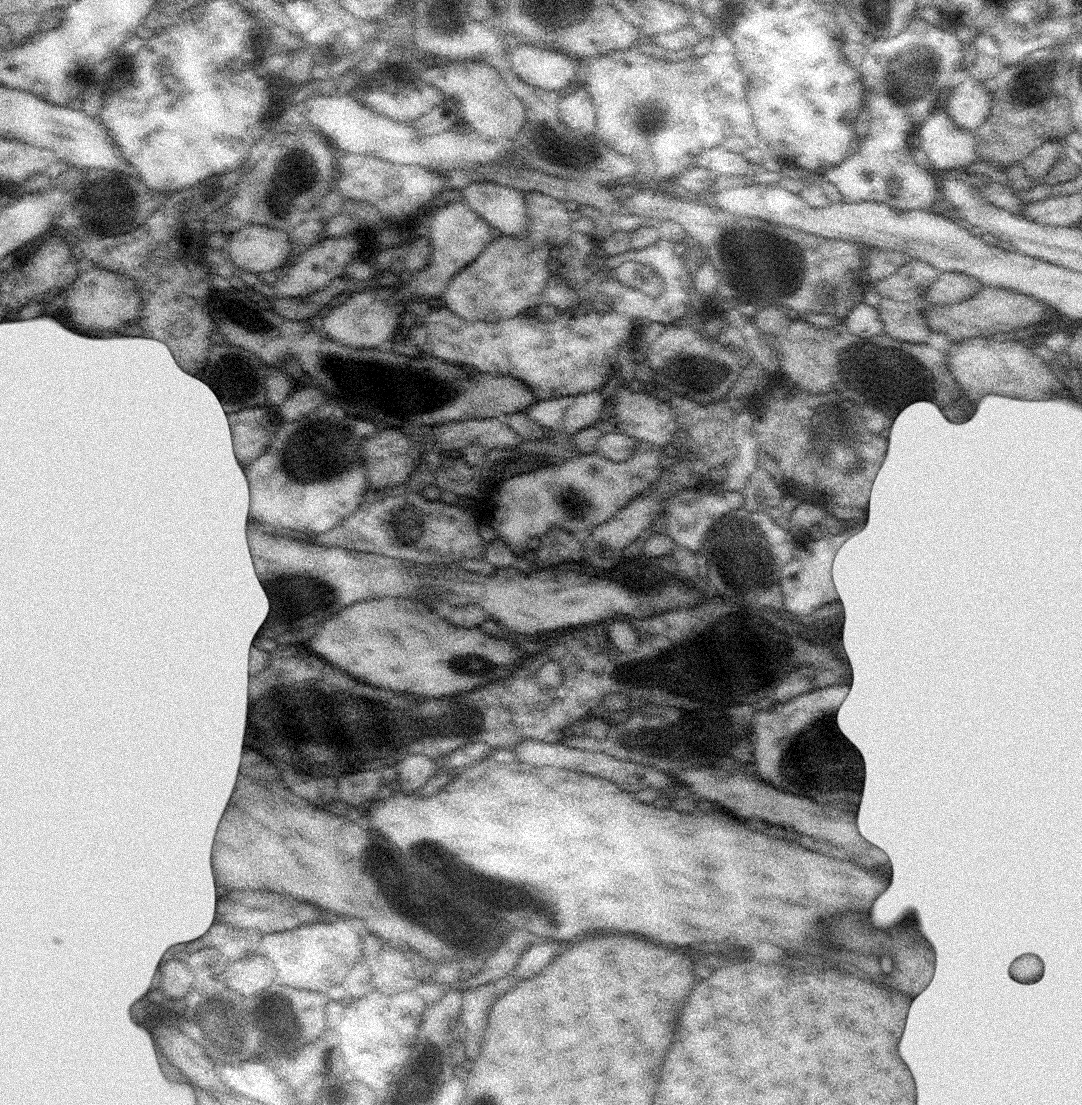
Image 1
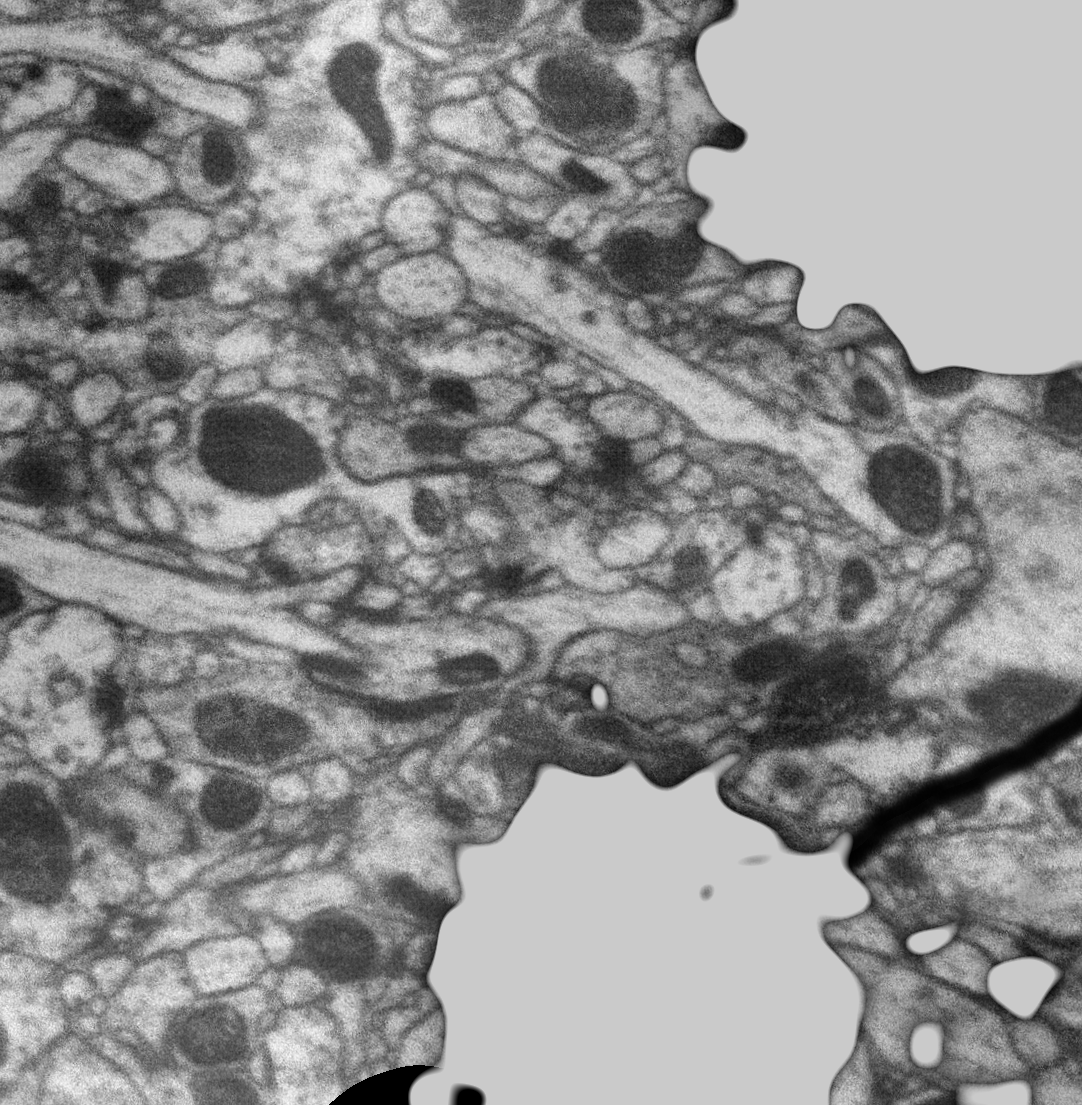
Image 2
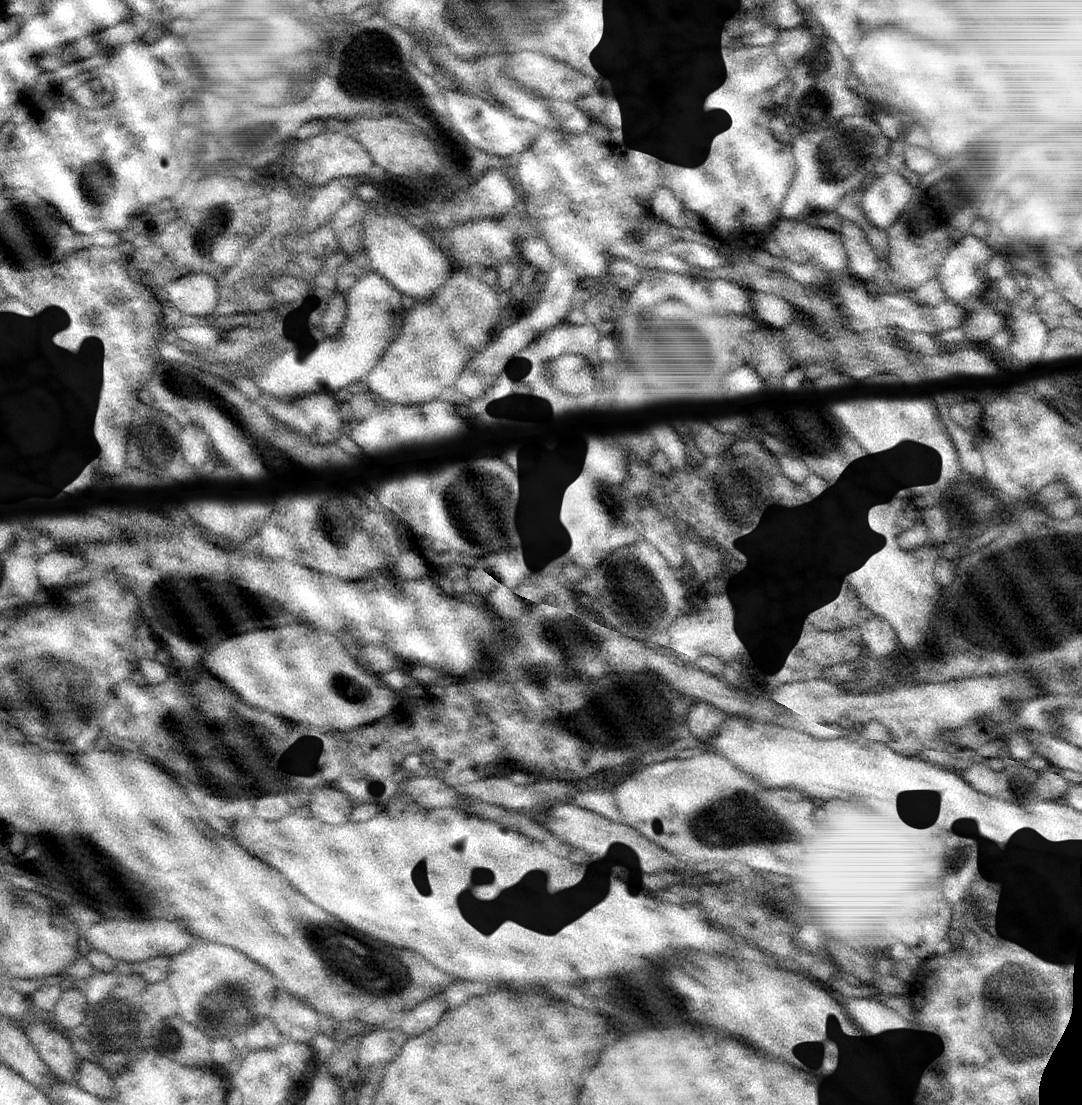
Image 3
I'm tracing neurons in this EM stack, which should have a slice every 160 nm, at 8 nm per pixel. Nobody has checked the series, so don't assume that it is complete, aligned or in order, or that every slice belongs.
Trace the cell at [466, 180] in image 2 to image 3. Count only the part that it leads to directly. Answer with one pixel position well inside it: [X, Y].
[437, 340]

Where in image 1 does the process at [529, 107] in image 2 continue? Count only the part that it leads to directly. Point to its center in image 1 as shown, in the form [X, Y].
[577, 112]

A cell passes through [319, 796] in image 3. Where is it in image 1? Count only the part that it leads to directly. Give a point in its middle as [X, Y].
[416, 772]

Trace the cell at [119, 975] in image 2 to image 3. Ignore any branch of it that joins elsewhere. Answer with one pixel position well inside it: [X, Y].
[71, 1011]

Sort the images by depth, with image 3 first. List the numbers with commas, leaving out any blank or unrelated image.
3, 1, 2

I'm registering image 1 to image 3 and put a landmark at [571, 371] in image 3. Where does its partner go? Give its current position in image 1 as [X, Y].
[650, 278]

